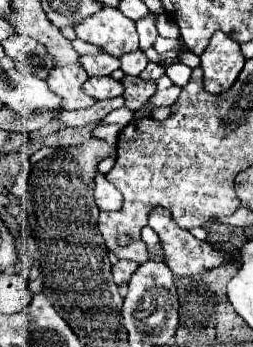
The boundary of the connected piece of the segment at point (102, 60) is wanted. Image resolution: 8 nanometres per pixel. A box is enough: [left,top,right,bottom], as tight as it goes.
[79,54,119,76]

